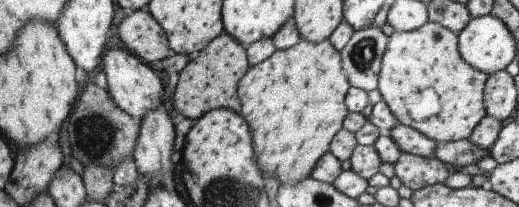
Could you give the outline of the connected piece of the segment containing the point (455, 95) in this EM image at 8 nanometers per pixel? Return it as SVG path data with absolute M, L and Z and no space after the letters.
M428 21L419 29L407 32L395 31L388 37L380 65L378 89L399 124L415 128L433 141L449 143L468 139L475 126L479 125L479 121L487 116L484 105L487 78L486 73L471 67L461 57L458 48L458 34L439 23Z

